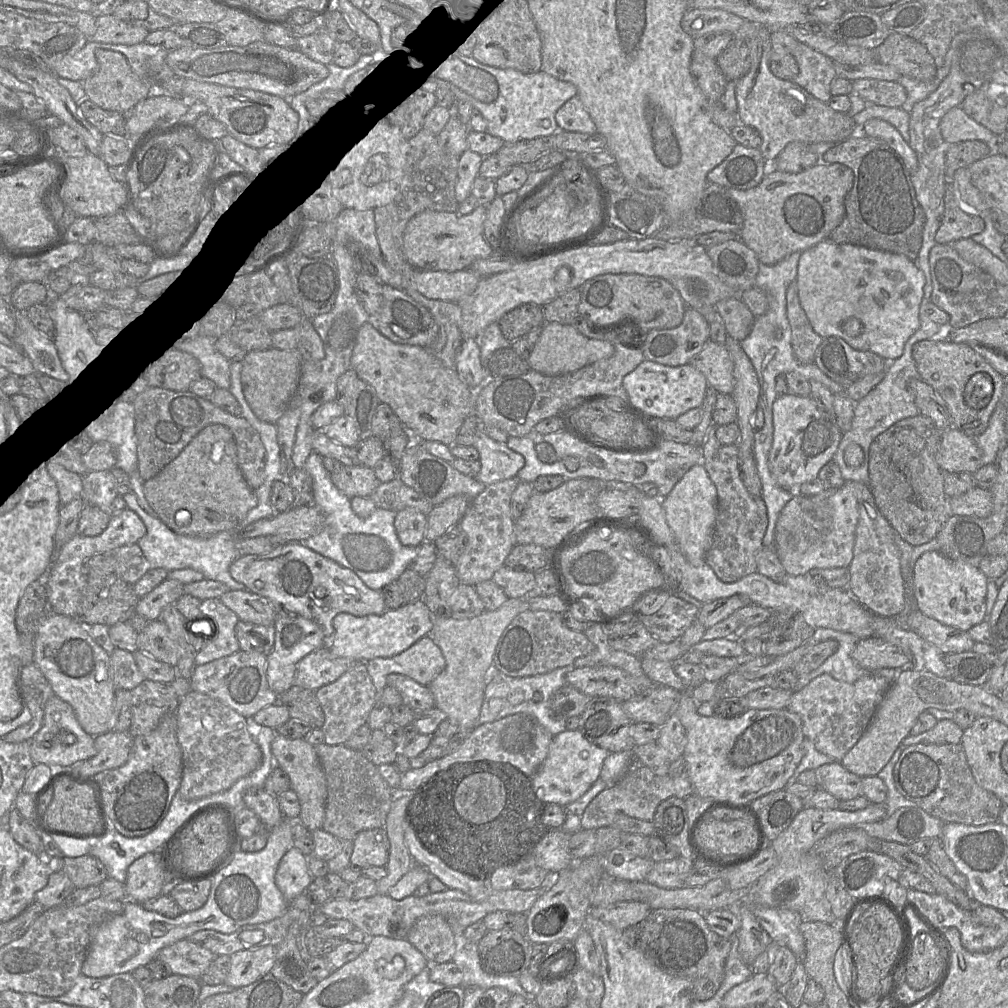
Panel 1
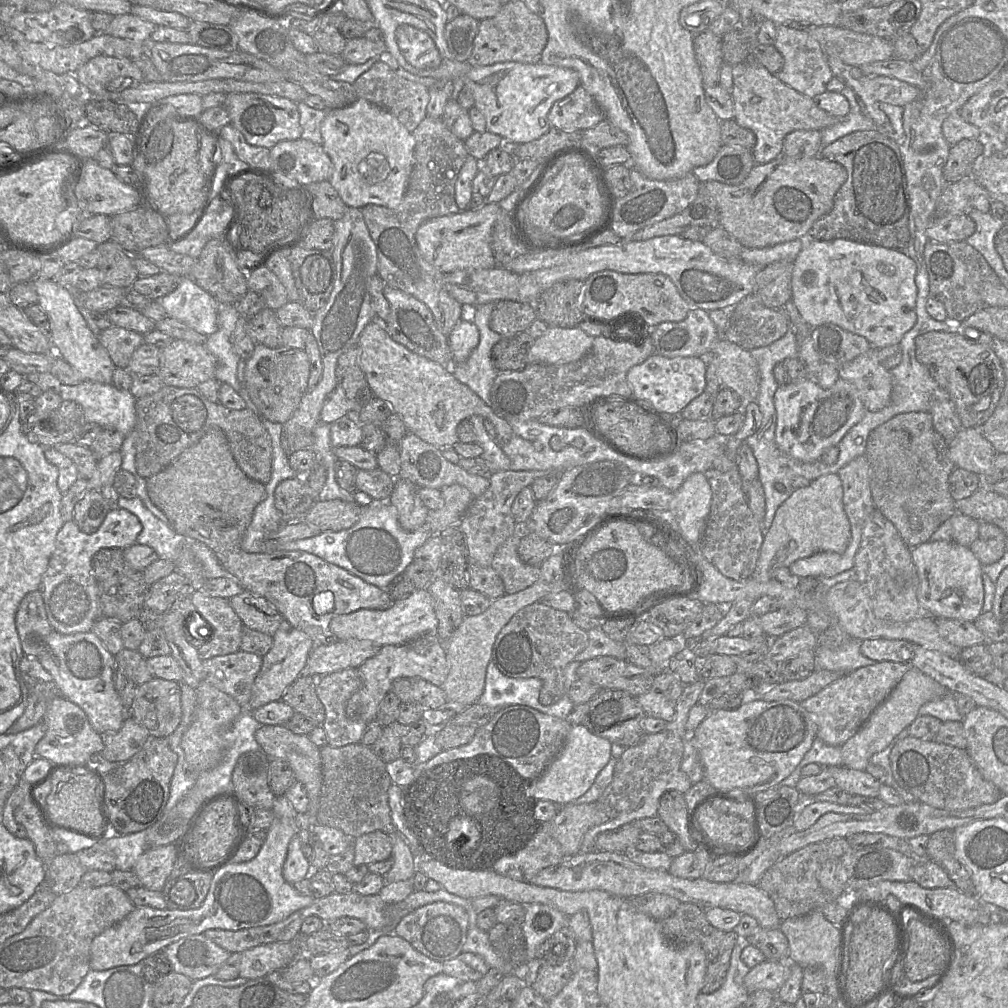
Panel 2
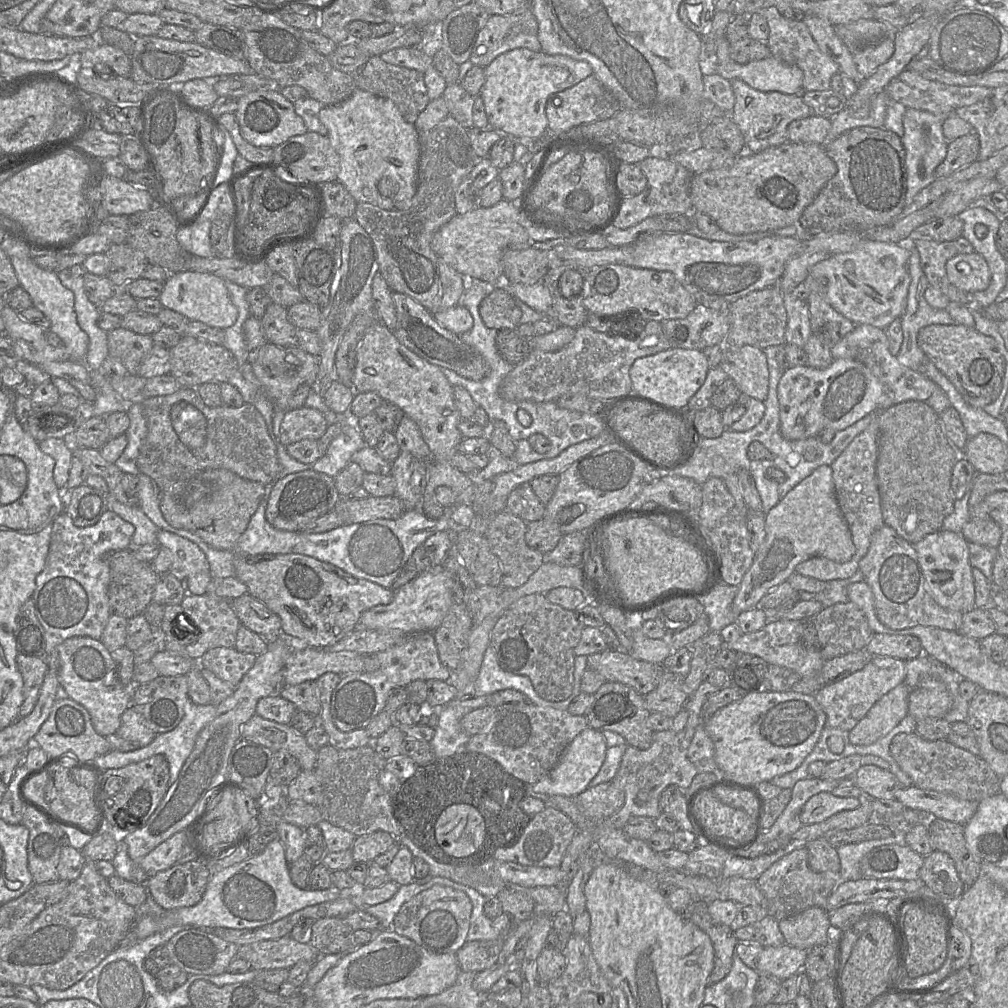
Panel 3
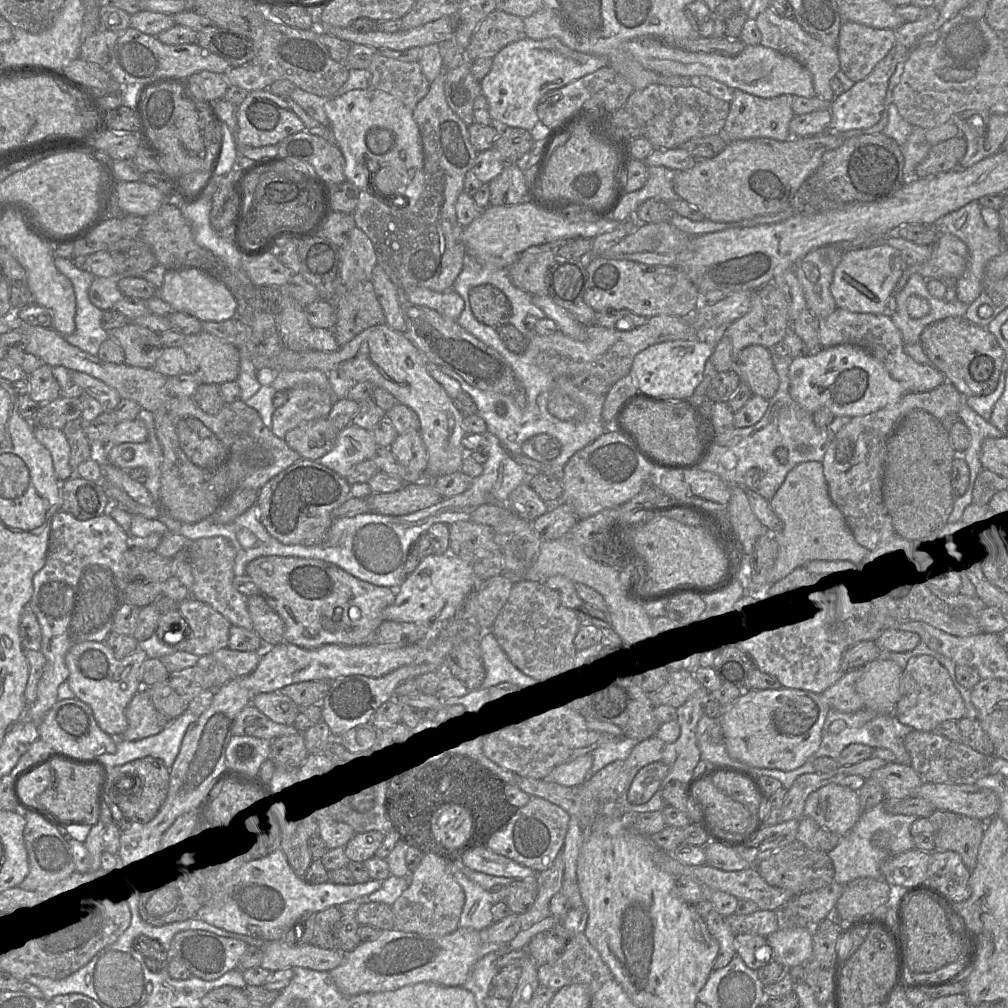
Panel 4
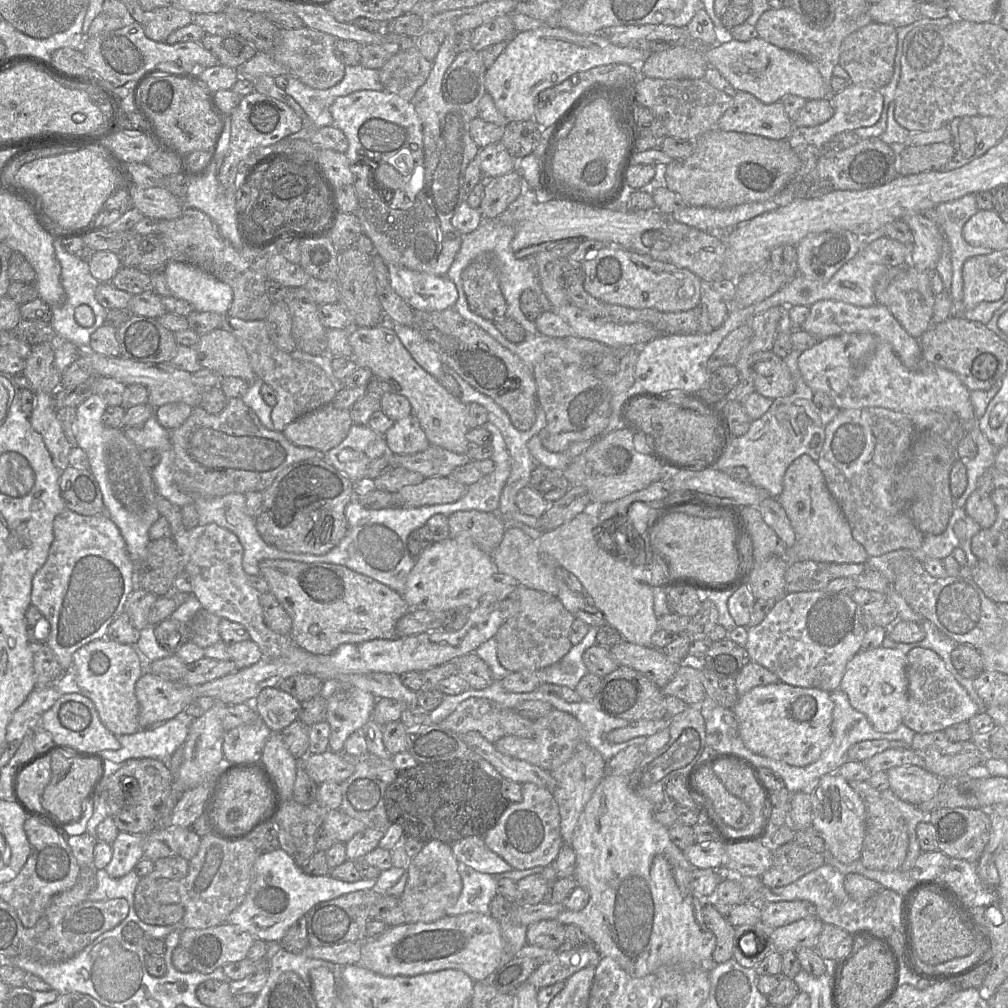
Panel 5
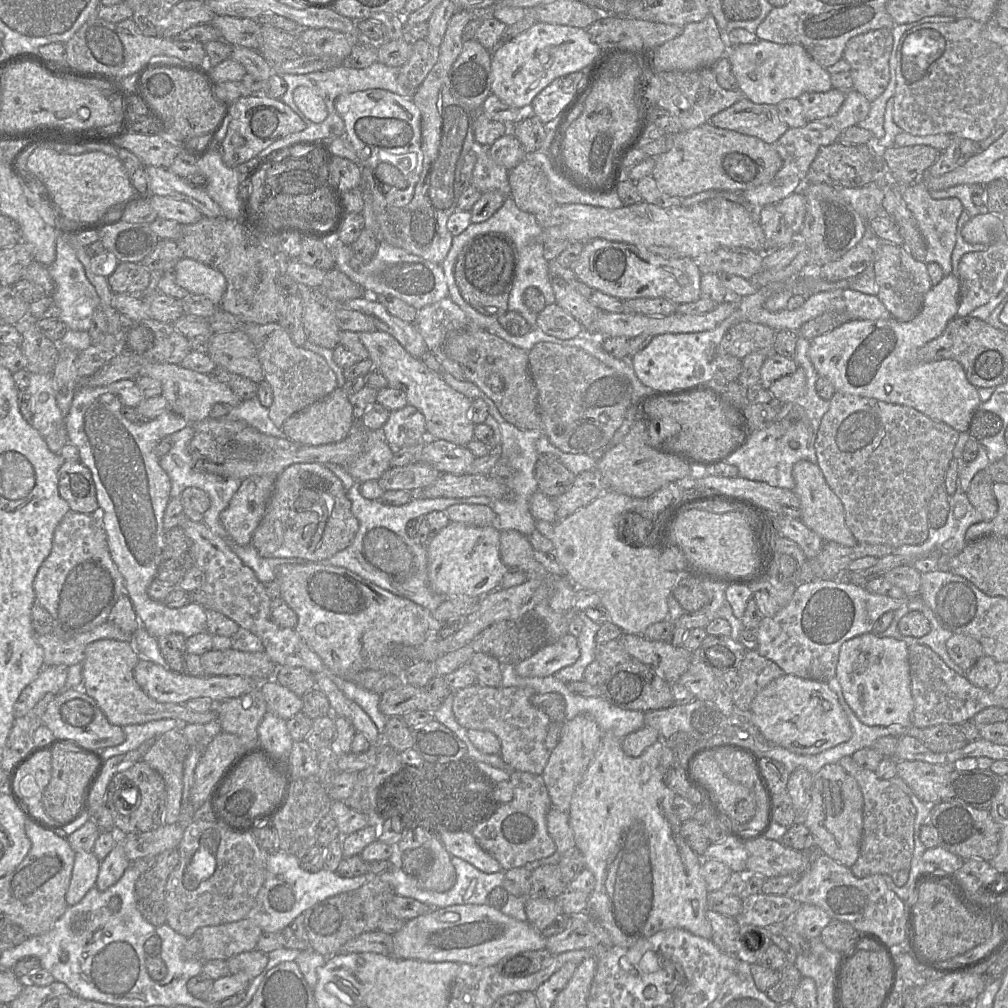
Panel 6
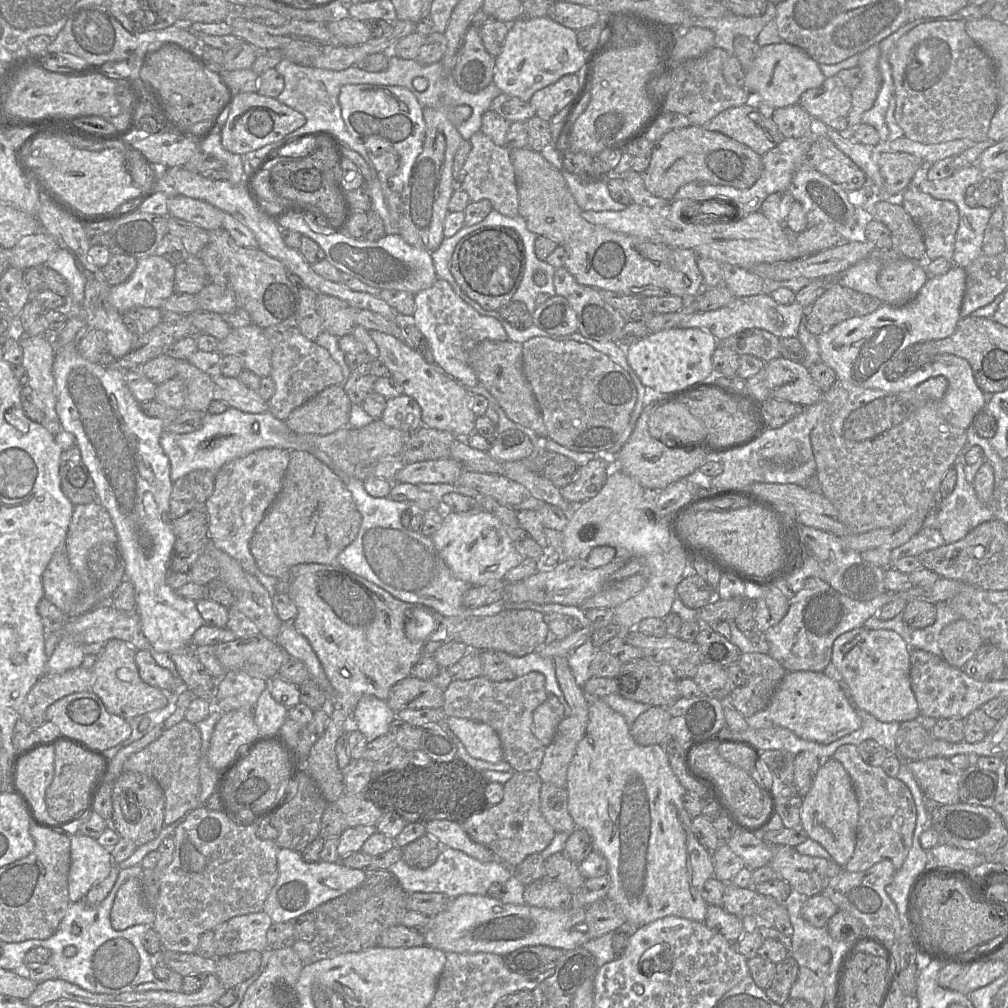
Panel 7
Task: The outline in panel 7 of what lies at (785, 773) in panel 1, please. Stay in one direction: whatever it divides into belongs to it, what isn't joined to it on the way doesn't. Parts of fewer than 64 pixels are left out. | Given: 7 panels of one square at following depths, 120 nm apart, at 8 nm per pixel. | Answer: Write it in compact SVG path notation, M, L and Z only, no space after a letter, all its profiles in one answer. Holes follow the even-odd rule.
M787 672L765 709L774 724L792 731L802 739L820 744L832 743L862 726L853 704L839 684L824 672Z

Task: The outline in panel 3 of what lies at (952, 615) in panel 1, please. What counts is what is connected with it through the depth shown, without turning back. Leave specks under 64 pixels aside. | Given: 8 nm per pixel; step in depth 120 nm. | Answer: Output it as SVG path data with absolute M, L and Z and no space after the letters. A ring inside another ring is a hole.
M942 529L914 544L927 592L941 607L962 613L975 608L975 586L968 542L962 534Z

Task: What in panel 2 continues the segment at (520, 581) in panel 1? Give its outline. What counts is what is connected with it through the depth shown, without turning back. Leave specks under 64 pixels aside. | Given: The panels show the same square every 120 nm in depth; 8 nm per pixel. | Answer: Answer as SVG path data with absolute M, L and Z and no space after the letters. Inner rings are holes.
M521 532L508 537L497 549L491 567L501 577L505 593L514 594L536 583L539 566L526 564L518 555Z

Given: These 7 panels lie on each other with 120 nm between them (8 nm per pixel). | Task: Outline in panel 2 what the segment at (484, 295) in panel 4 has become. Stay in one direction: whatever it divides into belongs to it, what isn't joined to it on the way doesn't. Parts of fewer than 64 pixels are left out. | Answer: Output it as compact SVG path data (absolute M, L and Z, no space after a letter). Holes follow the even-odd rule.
M500 300L493 304L490 328L506 338L526 331L538 318L534 303Z

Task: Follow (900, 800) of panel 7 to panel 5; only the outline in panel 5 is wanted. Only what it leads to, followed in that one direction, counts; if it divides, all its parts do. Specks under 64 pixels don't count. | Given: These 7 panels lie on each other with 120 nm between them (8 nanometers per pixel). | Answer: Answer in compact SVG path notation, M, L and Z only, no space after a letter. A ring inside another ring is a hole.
M848 781L859 794L866 809L866 832L860 860L869 869L893 871L903 864L908 850L909 838L906 821L902 813L886 800L881 792L868 781Z

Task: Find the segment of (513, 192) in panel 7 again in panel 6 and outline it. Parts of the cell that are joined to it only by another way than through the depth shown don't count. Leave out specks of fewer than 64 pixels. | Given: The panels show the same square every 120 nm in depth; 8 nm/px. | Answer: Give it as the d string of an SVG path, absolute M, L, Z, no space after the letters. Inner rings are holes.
M477 146L477 160L472 173L471 186L481 193L498 191L510 196L509 170L497 164L488 151L490 146Z

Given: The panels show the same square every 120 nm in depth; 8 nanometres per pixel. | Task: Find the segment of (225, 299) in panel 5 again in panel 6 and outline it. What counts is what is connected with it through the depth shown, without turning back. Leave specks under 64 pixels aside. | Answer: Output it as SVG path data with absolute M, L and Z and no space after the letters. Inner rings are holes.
M182 258L173 269L176 283L190 294L203 295L220 305L227 282L219 271L190 258Z

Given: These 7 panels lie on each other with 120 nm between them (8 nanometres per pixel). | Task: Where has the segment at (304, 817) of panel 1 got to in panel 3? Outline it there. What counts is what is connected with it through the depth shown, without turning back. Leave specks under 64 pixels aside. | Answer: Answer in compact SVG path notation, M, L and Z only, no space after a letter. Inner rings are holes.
M254 714L241 727L241 739L261 744L272 752L286 751L294 756L302 770L314 770L317 752L307 743L305 735L296 732L290 725L262 718Z

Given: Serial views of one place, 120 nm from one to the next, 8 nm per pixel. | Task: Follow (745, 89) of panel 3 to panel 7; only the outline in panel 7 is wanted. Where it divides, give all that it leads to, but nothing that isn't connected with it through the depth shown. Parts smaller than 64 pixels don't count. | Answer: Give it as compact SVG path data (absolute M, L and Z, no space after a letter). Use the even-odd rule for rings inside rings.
M756 100L730 107L702 127L743 143L759 155L764 155L783 139L771 117L771 110Z

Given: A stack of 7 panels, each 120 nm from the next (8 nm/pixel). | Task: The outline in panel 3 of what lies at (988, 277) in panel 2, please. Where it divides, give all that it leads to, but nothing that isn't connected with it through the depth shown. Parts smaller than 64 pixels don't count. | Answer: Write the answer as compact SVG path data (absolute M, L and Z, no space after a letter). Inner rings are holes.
M963 237L944 242L920 239L915 240L913 244L919 252L920 265L929 286L941 291L950 302L971 305L970 294L958 289L949 281L946 263L958 254L974 252L972 244Z

